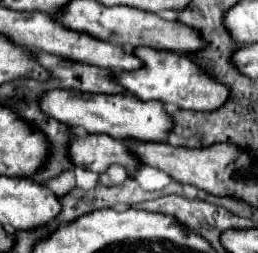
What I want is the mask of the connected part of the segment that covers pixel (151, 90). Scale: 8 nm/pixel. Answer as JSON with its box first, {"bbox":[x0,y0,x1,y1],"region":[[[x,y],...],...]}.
{"bbox":[113,48,229,110],"region":[[[137,48],[135,56],[143,60],[143,66],[137,70],[121,70],[113,72],[113,80],[121,84],[127,92],[137,94],[141,100],[159,100],[165,106],[175,108],[187,108],[187,110],[213,110],[219,108],[229,98],[229,88],[223,84],[217,84],[207,74],[199,70],[199,66],[189,60],[185,54],[169,52],[169,50],[155,50],[155,48]]]}

